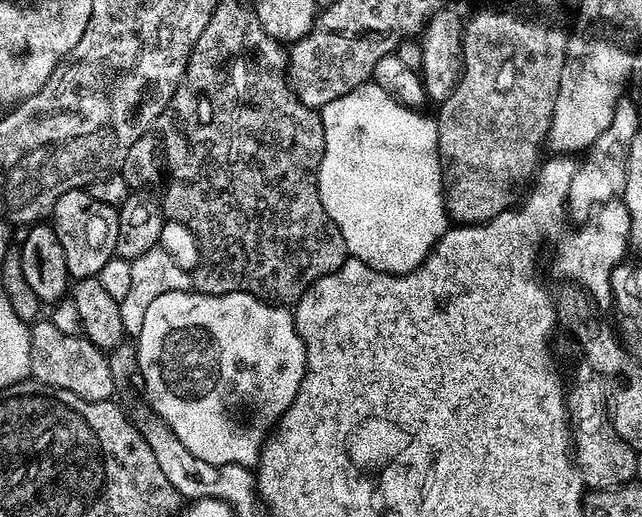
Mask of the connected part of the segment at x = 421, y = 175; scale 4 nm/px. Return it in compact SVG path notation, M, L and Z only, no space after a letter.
M369 82L350 90L347 97L334 98L334 102L327 104L324 110L329 118L335 112L364 112L364 116L356 116L356 124L360 124L360 128L352 128L352 132L348 132L348 136L356 136L356 140L352 140L352 144L341 144L340 152L348 148L348 180L344 180L344 168L340 168L336 176L324 170L322 179L317 182L317 188L320 195L327 195L329 192L332 196L344 196L344 192L356 192L356 204L360 204L360 212L348 212L348 204L341 204L339 212L333 213L331 218L336 219L335 224L343 228L366 224L364 228L368 228L372 236L380 238L380 259L374 263L378 271L414 272L450 228L444 166L440 162L438 146L438 126L431 115L423 116L423 111L393 103L392 109L387 112L384 103L384 91Z

